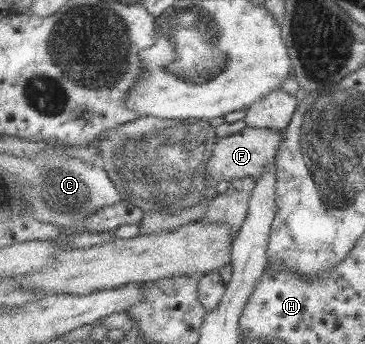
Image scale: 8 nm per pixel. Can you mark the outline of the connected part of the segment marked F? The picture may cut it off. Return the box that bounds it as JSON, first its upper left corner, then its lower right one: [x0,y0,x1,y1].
[209,126,283,181]

